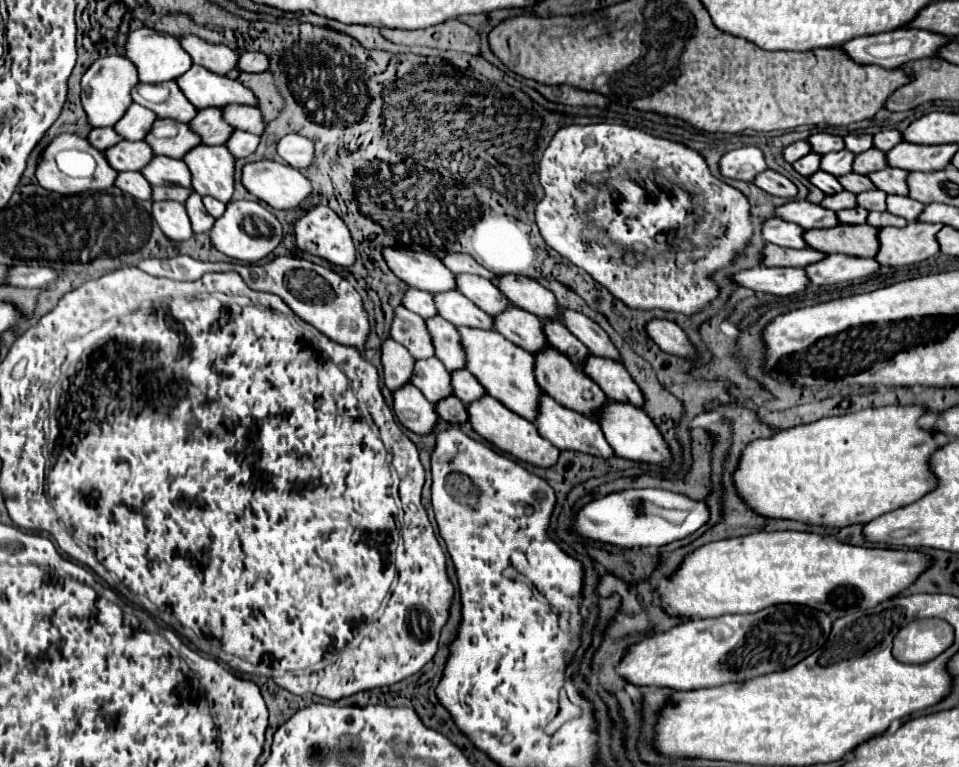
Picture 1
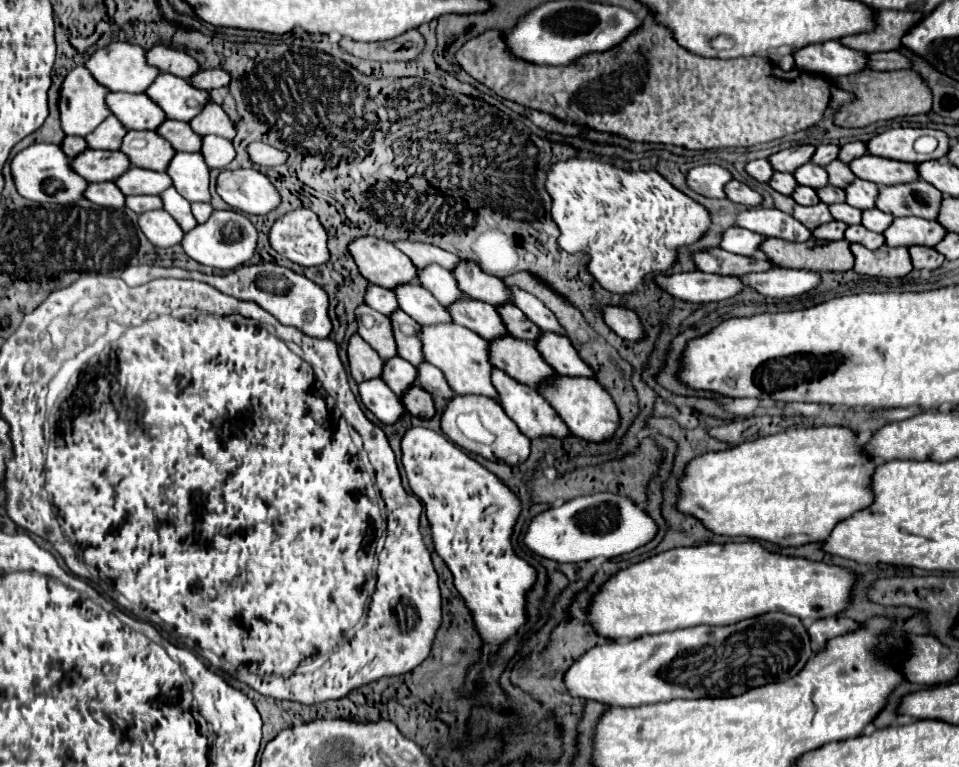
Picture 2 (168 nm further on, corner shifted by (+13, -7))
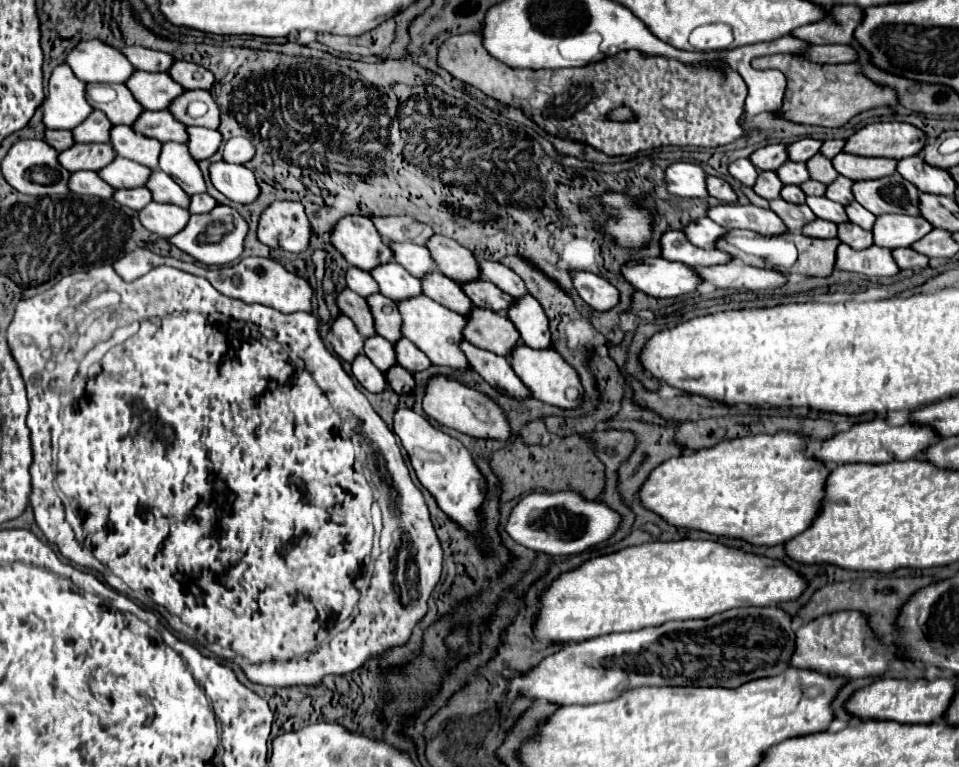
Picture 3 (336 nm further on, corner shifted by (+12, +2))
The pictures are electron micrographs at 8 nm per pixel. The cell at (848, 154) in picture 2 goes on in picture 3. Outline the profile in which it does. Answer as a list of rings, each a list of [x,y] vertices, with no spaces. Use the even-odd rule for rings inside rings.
[[[831,139],[831,141],[825,141],[823,145],[821,145],[821,155],[825,155],[827,159],[833,159],[839,151],[841,151],[841,147],[845,145],[845,141],[843,139]]]

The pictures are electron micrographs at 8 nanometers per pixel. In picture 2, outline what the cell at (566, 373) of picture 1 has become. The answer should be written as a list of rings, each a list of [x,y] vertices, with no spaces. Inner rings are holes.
[[[512,336],[490,342],[490,362],[520,384],[534,390],[534,384],[544,380],[544,376],[558,376],[552,372],[552,368],[548,368],[548,364],[544,364],[544,358],[540,352],[536,352],[534,344],[516,340]]]

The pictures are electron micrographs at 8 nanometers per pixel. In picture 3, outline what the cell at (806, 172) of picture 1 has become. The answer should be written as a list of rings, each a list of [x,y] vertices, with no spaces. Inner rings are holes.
[[[765,171],[765,173],[759,173],[757,175],[757,181],[753,185],[753,191],[763,197],[763,199],[775,199],[779,197],[779,191],[781,191],[781,181],[777,179],[777,175],[773,171]]]

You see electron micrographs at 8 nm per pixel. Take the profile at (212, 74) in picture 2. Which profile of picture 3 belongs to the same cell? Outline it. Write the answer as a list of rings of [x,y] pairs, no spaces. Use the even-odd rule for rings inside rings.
[[[175,61],[167,73],[177,83],[181,83],[185,89],[211,89],[211,85],[213,85],[213,73],[209,73],[207,69],[203,69],[195,63]]]

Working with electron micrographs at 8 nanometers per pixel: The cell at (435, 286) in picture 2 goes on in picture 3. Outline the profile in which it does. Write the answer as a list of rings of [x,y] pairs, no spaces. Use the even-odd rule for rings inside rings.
[[[387,241],[387,247],[391,247],[393,251],[393,259],[405,267],[413,277],[421,279],[427,271],[431,271],[435,267],[429,251],[421,245],[413,245],[413,243],[397,243],[397,241]]]

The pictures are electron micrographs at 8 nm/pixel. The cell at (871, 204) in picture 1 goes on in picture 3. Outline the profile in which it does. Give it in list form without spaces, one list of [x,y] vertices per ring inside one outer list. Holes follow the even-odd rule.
[[[807,197],[805,203],[809,205],[809,209],[811,209],[811,211],[815,213],[815,217],[819,217],[819,219],[831,221],[831,223],[835,223],[835,225],[847,221],[847,215],[845,215],[843,205],[839,205],[839,203],[835,203],[835,201],[829,201],[827,197]]]

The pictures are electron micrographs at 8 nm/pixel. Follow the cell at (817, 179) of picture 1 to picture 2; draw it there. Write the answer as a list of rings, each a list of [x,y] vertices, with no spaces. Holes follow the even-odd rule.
[[[798,186],[798,188],[794,190],[792,198],[794,198],[798,204],[802,204],[802,206],[812,206],[812,204],[818,204],[818,202],[820,202],[820,198],[816,196],[816,190],[812,190],[812,188],[808,188],[808,186]]]

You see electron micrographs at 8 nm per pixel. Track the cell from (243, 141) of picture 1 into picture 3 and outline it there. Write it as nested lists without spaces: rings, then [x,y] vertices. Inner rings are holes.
[[[187,127],[187,131],[189,131],[187,149],[189,149],[189,153],[193,153],[193,159],[197,159],[197,161],[211,157],[223,141],[219,131],[213,131],[207,127]]]

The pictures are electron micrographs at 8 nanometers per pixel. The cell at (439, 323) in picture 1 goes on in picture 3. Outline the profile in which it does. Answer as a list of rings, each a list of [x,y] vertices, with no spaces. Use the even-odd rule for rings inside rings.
[[[369,295],[367,297],[375,327],[377,327],[377,335],[385,337],[387,341],[395,343],[401,339],[401,315],[395,307],[395,303],[391,299],[387,299],[385,295]]]

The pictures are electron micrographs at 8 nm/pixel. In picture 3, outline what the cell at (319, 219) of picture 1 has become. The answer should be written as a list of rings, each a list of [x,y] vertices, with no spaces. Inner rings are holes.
[[[273,201],[259,217],[259,227],[257,227],[257,239],[271,247],[271,249],[285,249],[291,253],[301,253],[309,247],[309,237],[311,237],[311,225],[305,215],[305,209],[301,203],[295,201]]]

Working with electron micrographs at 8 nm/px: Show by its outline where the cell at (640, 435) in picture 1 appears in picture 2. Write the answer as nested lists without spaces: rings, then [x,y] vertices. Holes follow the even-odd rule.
[[[558,376],[554,380],[544,382],[538,388],[538,392],[552,404],[552,408],[566,422],[566,426],[572,430],[572,434],[580,440],[600,444],[600,442],[610,440],[616,434],[616,430],[620,428],[620,412],[614,404],[612,396],[596,380]]]

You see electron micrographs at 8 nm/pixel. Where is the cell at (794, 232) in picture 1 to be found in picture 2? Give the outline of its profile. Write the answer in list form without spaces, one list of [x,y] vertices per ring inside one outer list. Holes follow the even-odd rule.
[[[734,226],[734,228],[728,228],[724,232],[720,248],[728,250],[728,252],[734,252],[734,254],[742,254],[742,256],[758,256],[760,244],[764,240],[766,240],[766,236],[760,236],[756,232]]]

